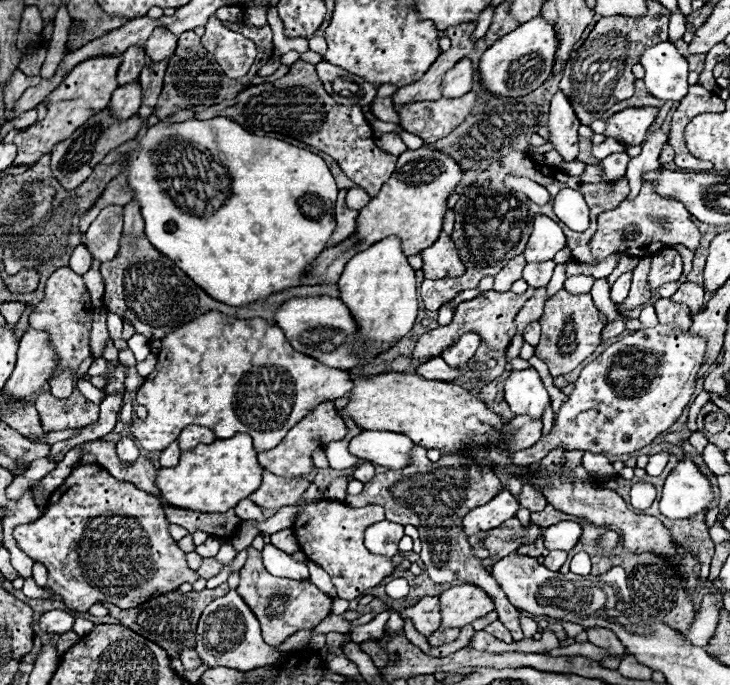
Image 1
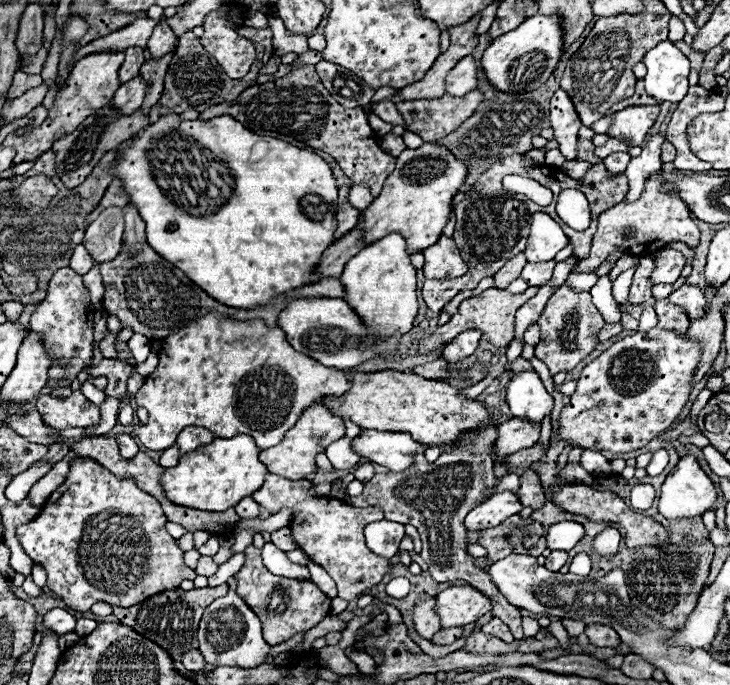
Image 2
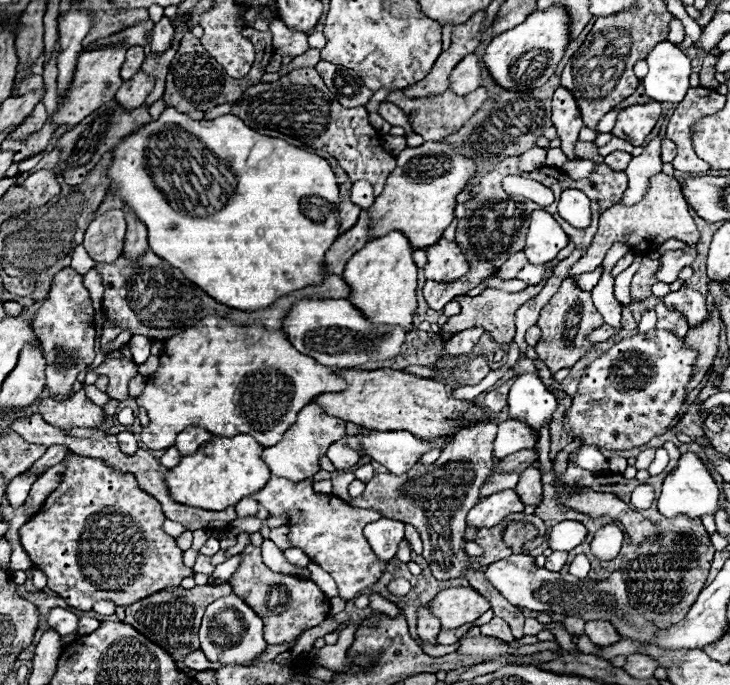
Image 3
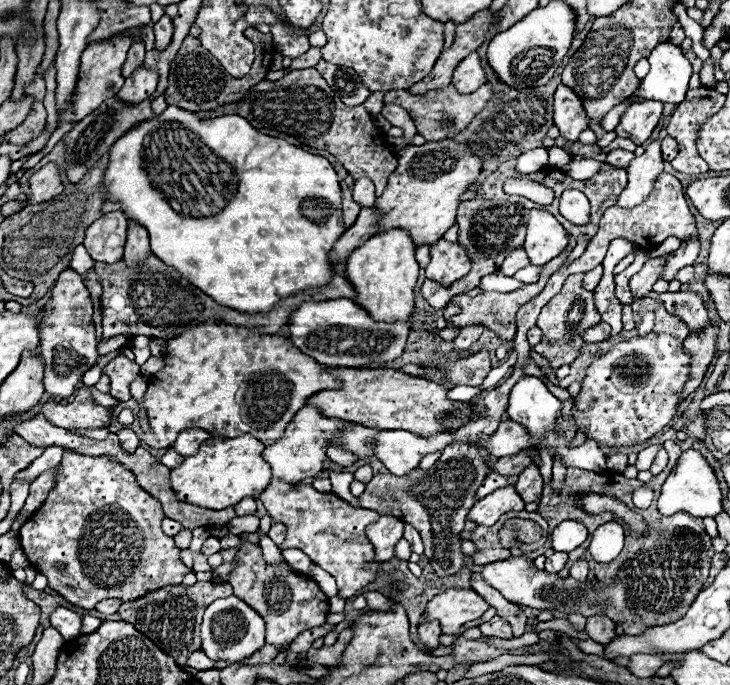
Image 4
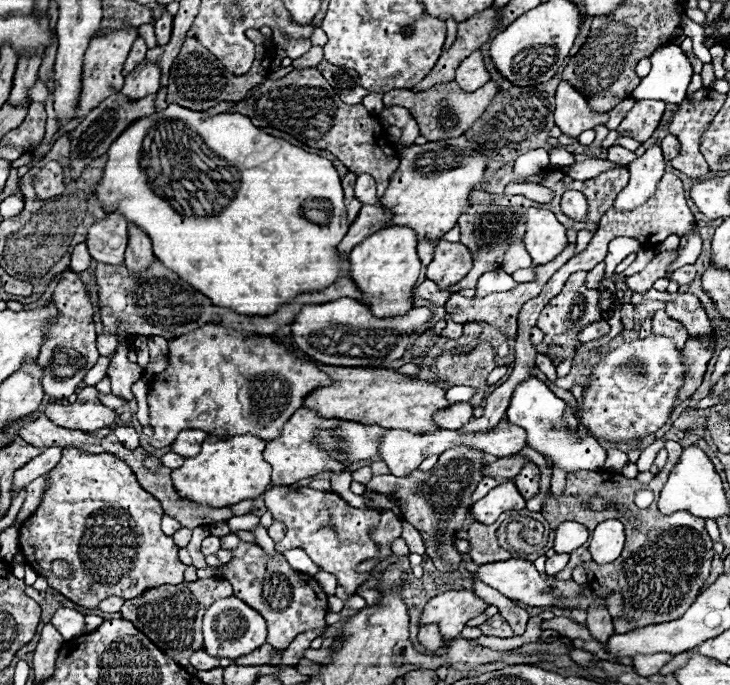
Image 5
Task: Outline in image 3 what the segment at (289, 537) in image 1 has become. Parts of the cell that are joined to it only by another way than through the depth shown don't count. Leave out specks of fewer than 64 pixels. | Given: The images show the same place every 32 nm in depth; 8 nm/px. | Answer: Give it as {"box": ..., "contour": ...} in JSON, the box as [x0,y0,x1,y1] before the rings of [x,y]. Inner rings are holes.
{"box":[270,526,290,550],"contour":[[[288,526],[272,528],[272,530],[270,530],[270,540],[272,540],[280,550],[286,550],[286,548],[290,548],[290,544],[288,544],[288,540],[286,540],[286,534],[288,534]]]}

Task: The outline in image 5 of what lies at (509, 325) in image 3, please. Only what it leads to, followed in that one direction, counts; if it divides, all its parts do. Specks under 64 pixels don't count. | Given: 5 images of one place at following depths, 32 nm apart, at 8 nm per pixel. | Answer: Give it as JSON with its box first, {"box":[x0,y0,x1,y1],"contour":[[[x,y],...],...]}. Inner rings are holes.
{"box":[446,244,576,338],"contour":[[[568,244],[568,246],[558,254],[558,258],[550,260],[548,264],[540,264],[540,266],[534,268],[536,278],[534,278],[532,282],[516,284],[516,288],[512,288],[512,290],[508,290],[508,292],[494,292],[494,294],[488,294],[488,296],[478,298],[478,300],[474,300],[474,298],[464,298],[464,296],[460,296],[460,294],[452,294],[450,300],[446,302],[446,310],[450,312],[450,318],[452,318],[454,322],[458,322],[458,324],[484,320],[484,322],[488,322],[488,324],[500,328],[500,330],[504,332],[506,338],[512,338],[512,336],[516,334],[516,328],[518,328],[518,326],[516,326],[516,324],[518,324],[516,318],[518,318],[518,312],[520,312],[520,308],[524,306],[524,302],[528,302],[530,298],[534,298],[534,296],[540,294],[542,286],[550,280],[550,276],[552,276],[560,266],[564,266],[564,264],[574,256],[574,250],[576,250],[576,244]]]}

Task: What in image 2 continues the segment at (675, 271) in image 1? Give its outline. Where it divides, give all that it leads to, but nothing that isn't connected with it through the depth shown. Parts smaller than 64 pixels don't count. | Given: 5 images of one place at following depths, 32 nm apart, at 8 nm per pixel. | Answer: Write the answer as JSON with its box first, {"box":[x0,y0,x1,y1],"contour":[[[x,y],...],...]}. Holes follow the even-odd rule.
{"box":[652,250,688,284],"contour":[[[666,250],[666,252],[668,252],[668,256],[662,256],[662,252],[660,252],[658,258],[656,258],[656,268],[654,268],[654,276],[652,276],[654,284],[662,284],[662,282],[672,284],[672,282],[676,282],[682,268],[684,268],[684,264],[688,262],[676,250]]]}

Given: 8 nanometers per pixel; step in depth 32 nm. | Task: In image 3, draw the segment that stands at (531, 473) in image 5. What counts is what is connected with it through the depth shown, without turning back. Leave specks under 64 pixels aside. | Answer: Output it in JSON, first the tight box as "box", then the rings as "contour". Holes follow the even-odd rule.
{"box":[516,466,542,506],"contour":[[[530,466],[520,474],[516,492],[522,498],[524,504],[534,504],[538,506],[542,502],[542,478],[540,478],[540,470]]]}

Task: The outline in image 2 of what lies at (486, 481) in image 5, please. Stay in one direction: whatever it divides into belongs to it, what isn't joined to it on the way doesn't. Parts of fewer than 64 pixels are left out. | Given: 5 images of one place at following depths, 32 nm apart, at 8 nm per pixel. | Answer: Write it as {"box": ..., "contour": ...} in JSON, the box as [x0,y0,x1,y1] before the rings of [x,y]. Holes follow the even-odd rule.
{"box":[490,474,518,492],"contour":[[[506,474],[506,476],[498,476],[498,484],[494,486],[494,488],[490,488],[490,490],[494,490],[494,492],[498,492],[498,490],[518,490],[518,474]]]}

